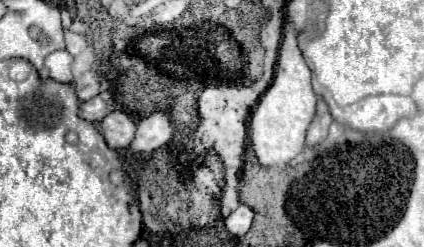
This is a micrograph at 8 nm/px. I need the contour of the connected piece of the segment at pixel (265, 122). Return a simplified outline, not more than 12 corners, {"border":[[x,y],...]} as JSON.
{"border":[[285,28],[273,82],[251,114],[259,164],[303,152],[317,96]]}

